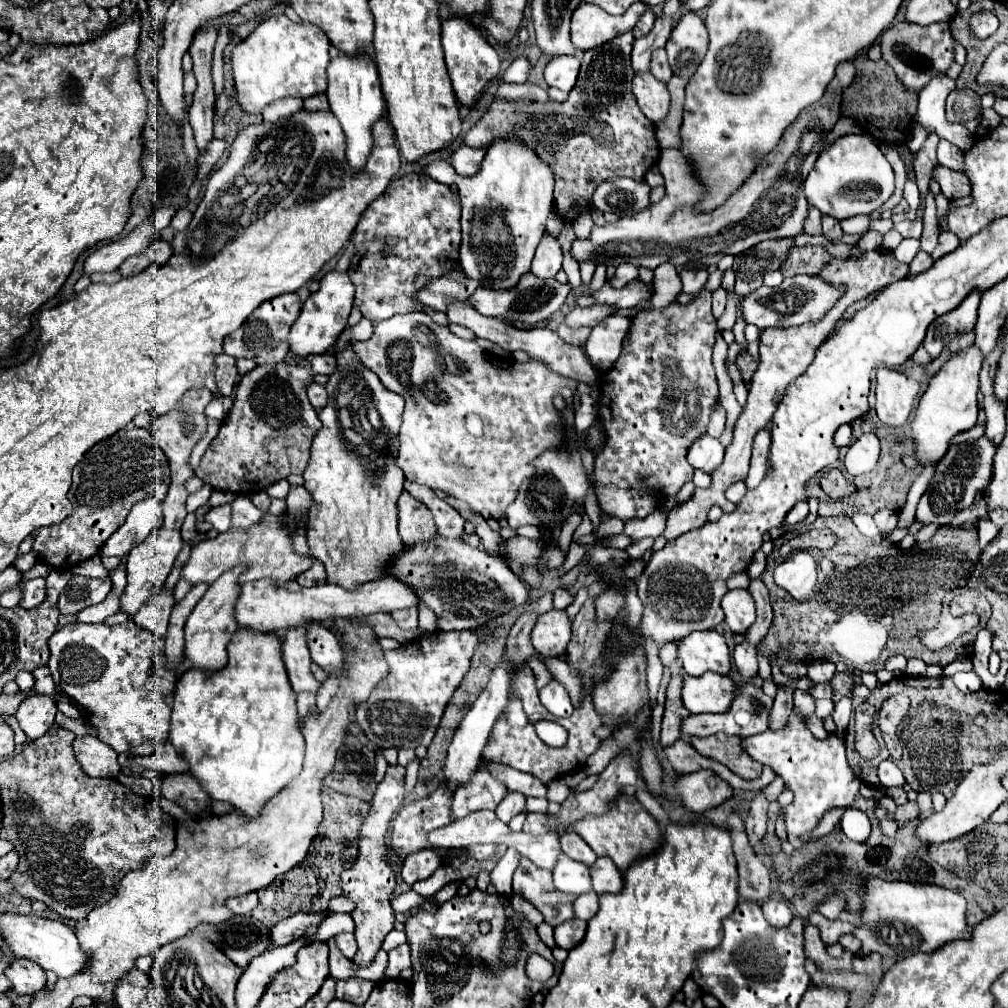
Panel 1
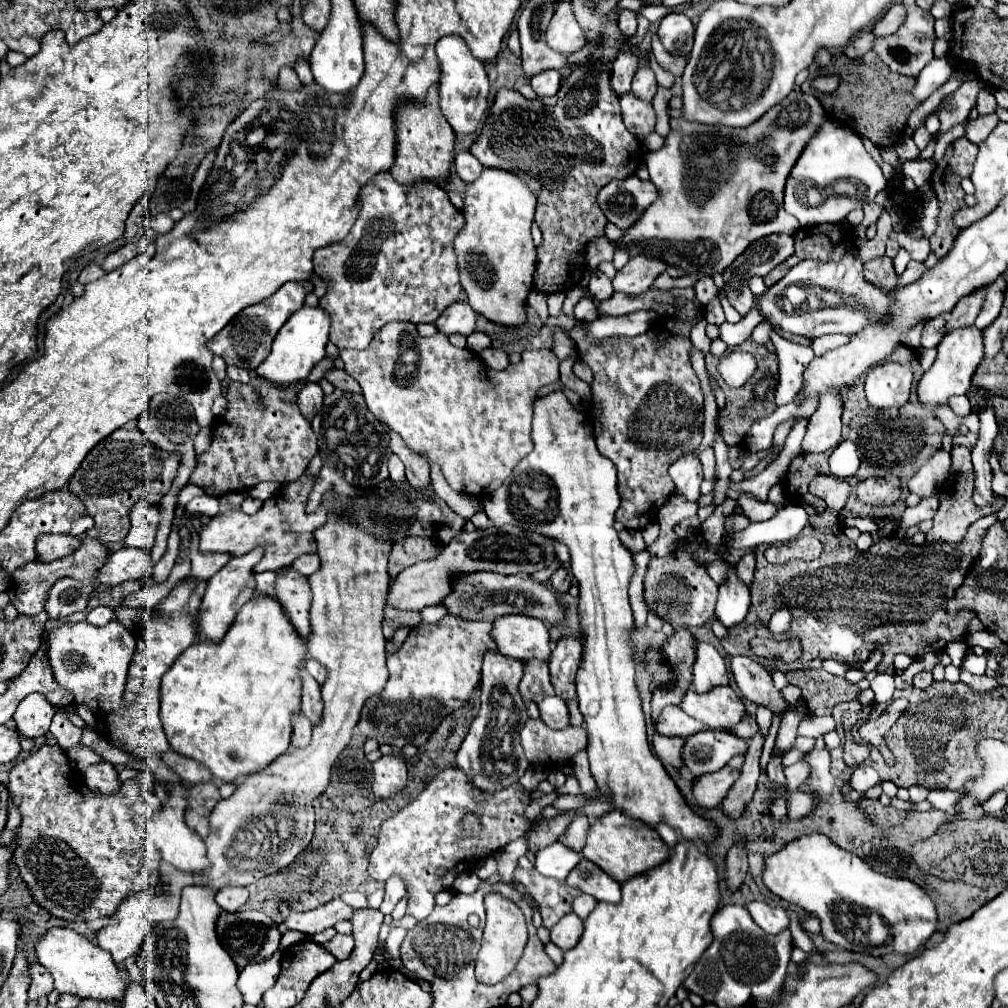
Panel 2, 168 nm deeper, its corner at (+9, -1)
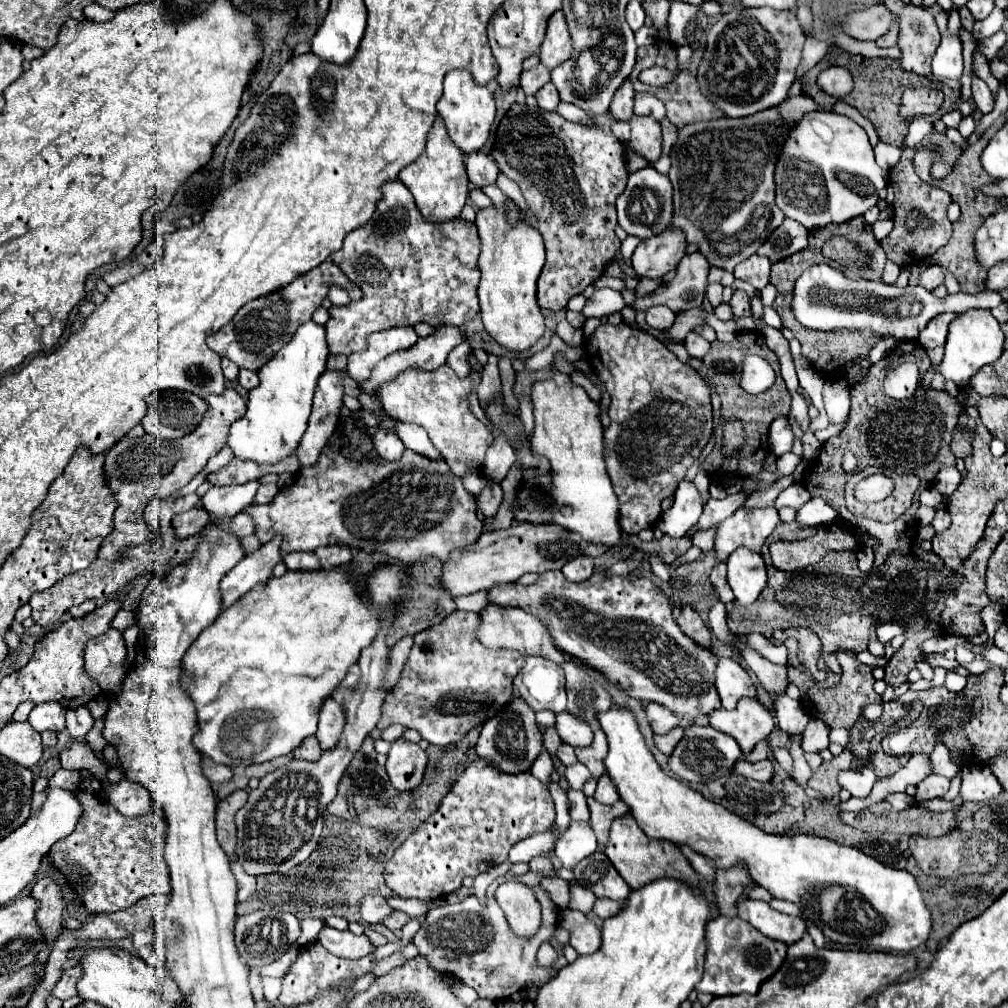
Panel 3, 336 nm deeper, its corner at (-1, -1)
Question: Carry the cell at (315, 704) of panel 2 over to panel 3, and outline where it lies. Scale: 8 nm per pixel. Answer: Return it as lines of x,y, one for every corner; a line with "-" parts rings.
329,696
327,702
321,704
321,710
319,710
319,728
317,728
317,740
321,744
323,750
329,750
331,746
335,746
335,742
339,740
339,734
343,730
343,708
341,704

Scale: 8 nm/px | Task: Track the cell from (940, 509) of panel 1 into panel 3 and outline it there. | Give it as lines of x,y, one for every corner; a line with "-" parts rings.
919,506
915,514
915,521
919,525
929,525
935,516
935,510
933,508
927,508
927,506

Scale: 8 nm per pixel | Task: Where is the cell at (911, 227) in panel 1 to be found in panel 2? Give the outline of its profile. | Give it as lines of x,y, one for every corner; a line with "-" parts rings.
900,248
898,254
893,258
894,269
897,275
904,272
910,260
909,253
904,248

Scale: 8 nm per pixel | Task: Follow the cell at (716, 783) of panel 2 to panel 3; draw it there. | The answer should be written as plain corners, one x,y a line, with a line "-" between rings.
739,760
733,768
737,776
743,776
747,780
757,780
757,782
767,782
773,776
773,764
769,760
761,760
757,764
749,764
745,760

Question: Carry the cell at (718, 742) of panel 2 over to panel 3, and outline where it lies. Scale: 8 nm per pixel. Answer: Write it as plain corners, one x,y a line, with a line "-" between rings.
691,726
691,730
685,730
683,740
679,742
679,746
675,748
675,752
669,758
669,766
671,770
687,782
711,782
717,780
721,776
725,776
733,764
741,758
741,748
735,742
733,736
723,734
711,726

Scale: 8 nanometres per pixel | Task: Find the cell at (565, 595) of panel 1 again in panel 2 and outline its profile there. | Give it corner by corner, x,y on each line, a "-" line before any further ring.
557,568
557,570
551,574
551,588
553,588
555,592
563,594
563,592
569,590
569,586
571,586
571,582
569,582
569,572
567,572
565,568

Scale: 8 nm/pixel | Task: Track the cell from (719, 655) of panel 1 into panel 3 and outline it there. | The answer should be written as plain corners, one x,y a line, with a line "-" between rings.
719,658
715,668
715,688
721,698
721,706
727,710
733,710
737,700
743,696
755,698
753,680
733,658

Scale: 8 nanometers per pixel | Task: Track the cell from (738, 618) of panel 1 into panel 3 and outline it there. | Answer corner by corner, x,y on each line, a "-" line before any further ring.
739,548
729,554
727,568
729,568
729,586
735,594
735,602
739,606
753,604
767,582
765,562
761,554
751,552
747,548

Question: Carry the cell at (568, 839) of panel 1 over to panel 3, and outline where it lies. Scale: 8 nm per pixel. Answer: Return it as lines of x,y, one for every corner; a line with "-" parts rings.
569,790
567,796
569,796
569,814
571,814
571,818
575,822
589,822
591,812
589,812
585,794
581,790

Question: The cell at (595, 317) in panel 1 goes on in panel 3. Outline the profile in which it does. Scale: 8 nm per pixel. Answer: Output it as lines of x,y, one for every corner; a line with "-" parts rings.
699,252
687,254
681,260
677,268
677,276
671,282
661,284
655,292
647,296
637,296
631,308
635,312
645,312
651,306
661,304
671,308
673,312
683,312
683,310
701,306
705,298
707,274
709,274
709,266
705,258

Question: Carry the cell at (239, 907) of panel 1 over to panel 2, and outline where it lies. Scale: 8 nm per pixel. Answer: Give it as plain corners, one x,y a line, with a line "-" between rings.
223,886
219,892
217,892
217,904
221,906
221,910
225,912
237,912
245,902
247,902
247,888
245,886

